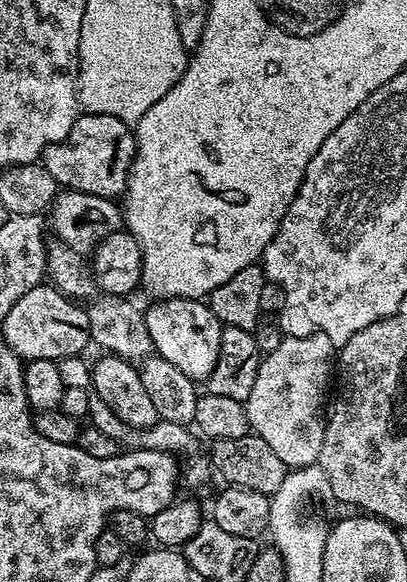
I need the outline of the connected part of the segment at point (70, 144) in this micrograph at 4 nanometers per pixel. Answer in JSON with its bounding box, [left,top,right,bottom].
[40,113,137,200]

